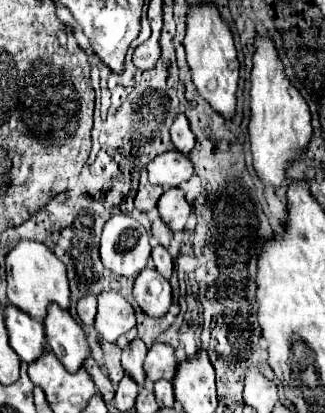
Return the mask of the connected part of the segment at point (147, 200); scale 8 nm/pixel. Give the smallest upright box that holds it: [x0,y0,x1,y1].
[135,171,163,211]

